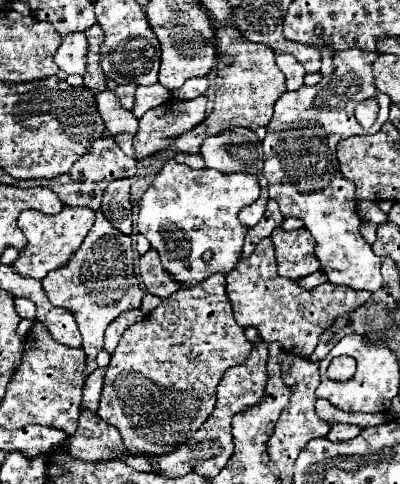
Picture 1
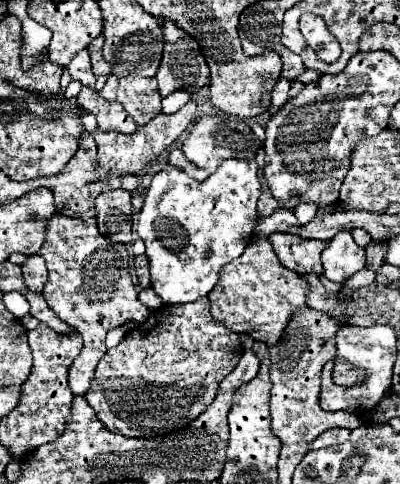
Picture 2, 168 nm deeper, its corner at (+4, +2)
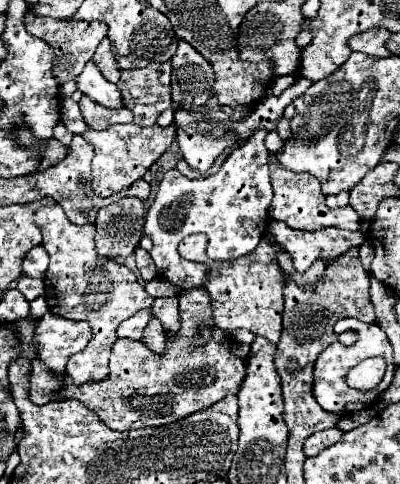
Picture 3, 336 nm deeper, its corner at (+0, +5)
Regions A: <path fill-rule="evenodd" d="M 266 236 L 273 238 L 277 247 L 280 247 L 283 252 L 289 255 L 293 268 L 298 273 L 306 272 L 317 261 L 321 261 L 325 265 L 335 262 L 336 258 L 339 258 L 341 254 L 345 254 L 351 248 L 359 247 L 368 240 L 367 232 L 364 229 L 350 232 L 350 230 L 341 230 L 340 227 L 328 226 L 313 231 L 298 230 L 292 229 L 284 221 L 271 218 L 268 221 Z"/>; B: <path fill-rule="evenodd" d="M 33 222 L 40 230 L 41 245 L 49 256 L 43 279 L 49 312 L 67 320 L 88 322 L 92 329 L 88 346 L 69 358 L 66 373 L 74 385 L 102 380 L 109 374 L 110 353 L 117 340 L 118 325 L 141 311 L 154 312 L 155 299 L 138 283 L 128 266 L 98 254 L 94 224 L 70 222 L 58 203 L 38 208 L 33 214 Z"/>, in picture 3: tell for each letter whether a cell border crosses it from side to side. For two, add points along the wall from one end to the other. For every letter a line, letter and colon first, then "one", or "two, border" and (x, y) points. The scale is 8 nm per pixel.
A: one
B: one

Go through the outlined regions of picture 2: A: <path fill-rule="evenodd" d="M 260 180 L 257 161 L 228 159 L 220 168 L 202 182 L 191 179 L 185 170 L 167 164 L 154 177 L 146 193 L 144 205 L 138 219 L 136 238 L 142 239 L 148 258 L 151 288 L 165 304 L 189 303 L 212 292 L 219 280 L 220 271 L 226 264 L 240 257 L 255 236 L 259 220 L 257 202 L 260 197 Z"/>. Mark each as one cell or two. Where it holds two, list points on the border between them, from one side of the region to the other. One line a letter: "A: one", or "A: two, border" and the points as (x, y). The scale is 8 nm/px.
A: one

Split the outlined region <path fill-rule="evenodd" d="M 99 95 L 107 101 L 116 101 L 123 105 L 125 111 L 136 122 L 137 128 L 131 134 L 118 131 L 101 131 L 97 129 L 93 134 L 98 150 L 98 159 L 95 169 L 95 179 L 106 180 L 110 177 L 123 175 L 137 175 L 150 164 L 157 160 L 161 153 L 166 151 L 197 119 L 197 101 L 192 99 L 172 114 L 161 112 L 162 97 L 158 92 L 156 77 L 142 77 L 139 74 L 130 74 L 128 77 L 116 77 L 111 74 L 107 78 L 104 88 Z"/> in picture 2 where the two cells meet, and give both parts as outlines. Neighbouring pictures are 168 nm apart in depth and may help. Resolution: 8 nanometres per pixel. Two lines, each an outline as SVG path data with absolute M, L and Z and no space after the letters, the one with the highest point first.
M111 74L99 95L107 101L122 104L137 126L146 125L161 113L163 98L158 92L155 76L130 74L128 77L116 77Z
M192 99L172 114L161 112L146 125L137 126L131 134L118 131L101 131L97 129L93 134L98 150L98 159L95 169L95 179L106 180L110 177L122 177L123 175L137 175L150 164L157 160L161 153L166 151L197 119L197 101Z

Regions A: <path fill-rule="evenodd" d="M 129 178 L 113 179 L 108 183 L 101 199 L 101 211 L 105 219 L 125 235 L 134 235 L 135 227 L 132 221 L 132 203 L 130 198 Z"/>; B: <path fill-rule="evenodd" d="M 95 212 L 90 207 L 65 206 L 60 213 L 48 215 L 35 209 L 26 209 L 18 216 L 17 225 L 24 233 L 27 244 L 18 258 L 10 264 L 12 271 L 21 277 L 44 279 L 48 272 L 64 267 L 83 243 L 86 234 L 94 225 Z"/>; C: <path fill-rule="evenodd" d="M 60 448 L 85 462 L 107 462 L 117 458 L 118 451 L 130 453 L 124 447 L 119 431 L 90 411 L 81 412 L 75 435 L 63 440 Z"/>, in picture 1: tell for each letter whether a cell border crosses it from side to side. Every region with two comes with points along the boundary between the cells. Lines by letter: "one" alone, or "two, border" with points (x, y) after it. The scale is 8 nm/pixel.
A: one
B: one
C: one

